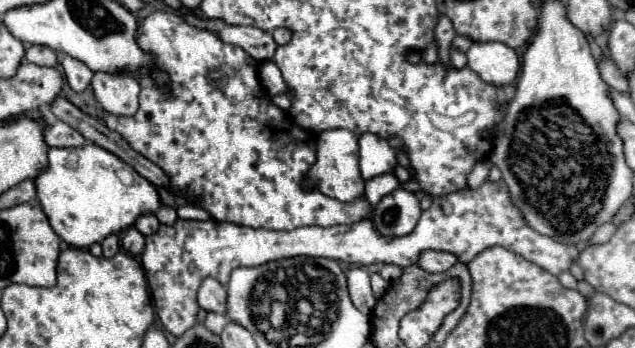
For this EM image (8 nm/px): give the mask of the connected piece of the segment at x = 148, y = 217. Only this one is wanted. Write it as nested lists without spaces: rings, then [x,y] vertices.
[[[145,214],[145,216],[139,216],[139,218],[137,218],[135,228],[137,228],[143,236],[151,236],[153,232],[157,232],[159,220],[157,220],[153,214]]]

